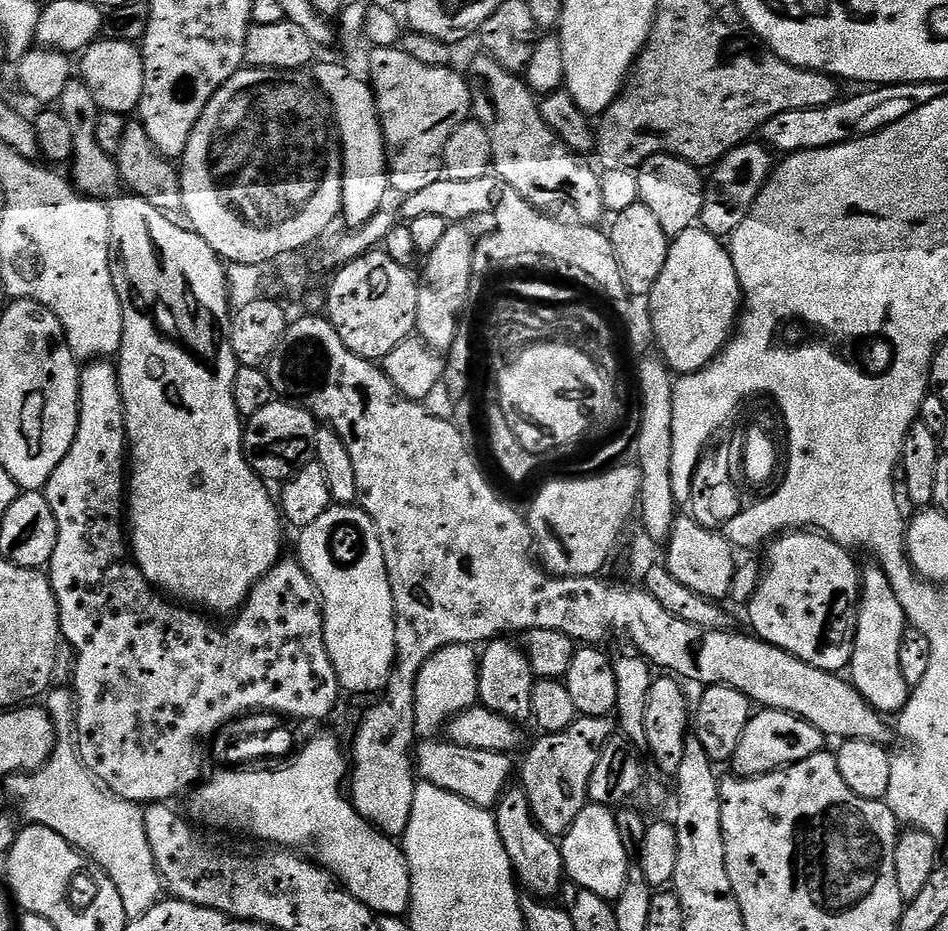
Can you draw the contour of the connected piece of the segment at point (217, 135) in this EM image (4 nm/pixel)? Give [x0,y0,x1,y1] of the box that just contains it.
[178,66,342,265]

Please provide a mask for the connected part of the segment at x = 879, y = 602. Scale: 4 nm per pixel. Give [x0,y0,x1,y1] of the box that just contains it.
[850,566,910,714]

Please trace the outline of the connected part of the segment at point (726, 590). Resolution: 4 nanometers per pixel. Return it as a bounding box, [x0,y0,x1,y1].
[666,514,738,602]

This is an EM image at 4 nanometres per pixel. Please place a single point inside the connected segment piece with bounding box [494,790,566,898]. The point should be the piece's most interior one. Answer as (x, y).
(537, 862)

